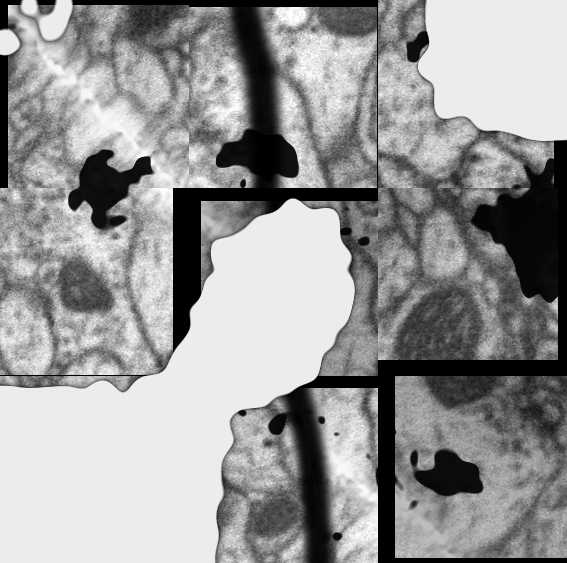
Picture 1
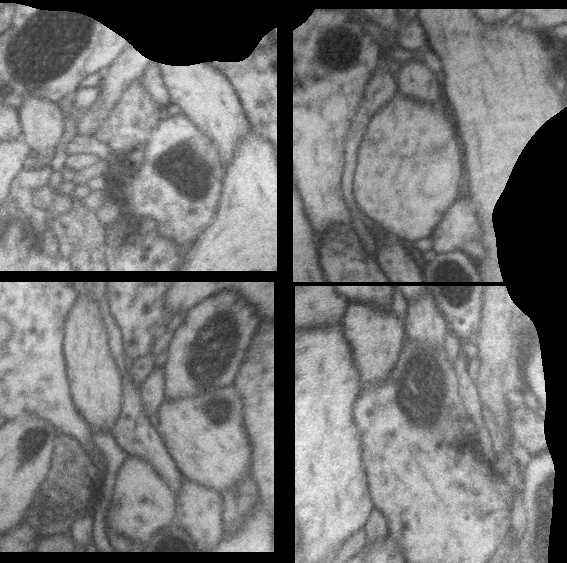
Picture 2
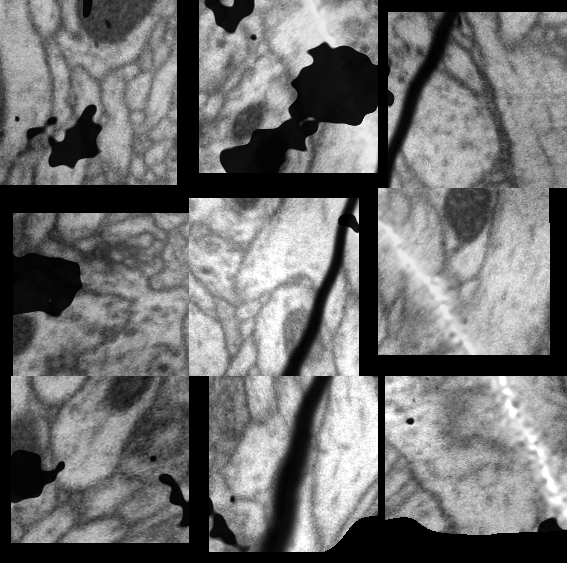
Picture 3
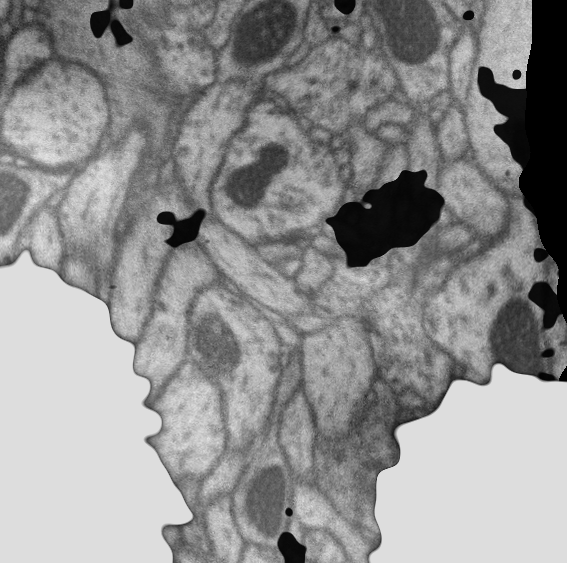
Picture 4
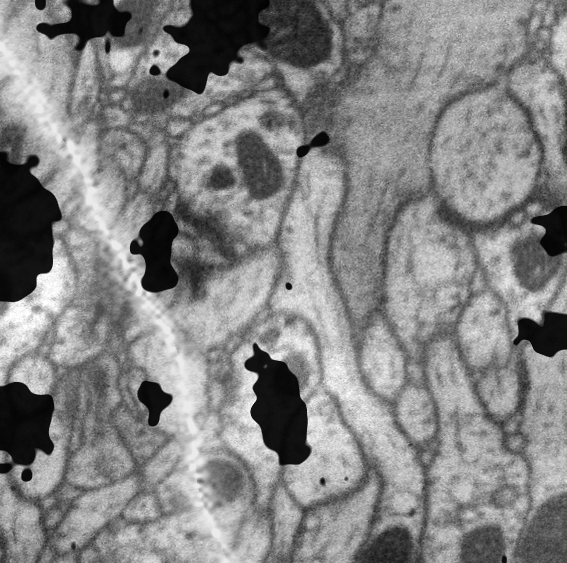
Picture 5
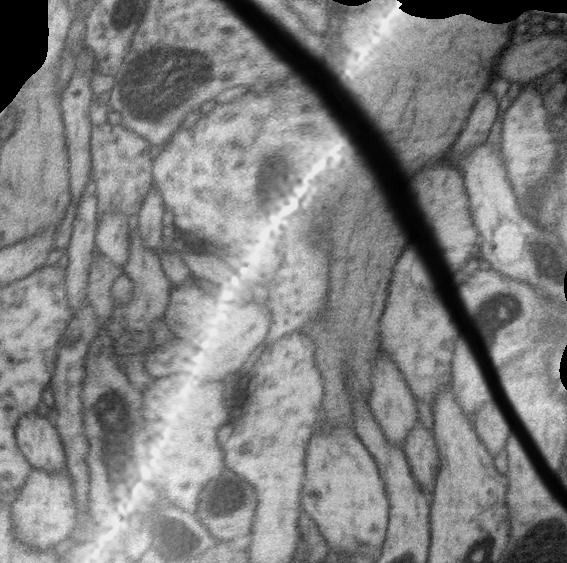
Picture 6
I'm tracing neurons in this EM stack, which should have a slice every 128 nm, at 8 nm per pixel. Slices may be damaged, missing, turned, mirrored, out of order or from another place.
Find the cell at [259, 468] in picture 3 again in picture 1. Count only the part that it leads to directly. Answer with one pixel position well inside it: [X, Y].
[241, 435]

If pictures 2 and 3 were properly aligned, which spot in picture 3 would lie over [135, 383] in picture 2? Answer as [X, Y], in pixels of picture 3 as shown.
[235, 333]

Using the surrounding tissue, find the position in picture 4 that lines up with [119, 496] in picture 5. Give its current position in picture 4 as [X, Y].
[344, 540]

